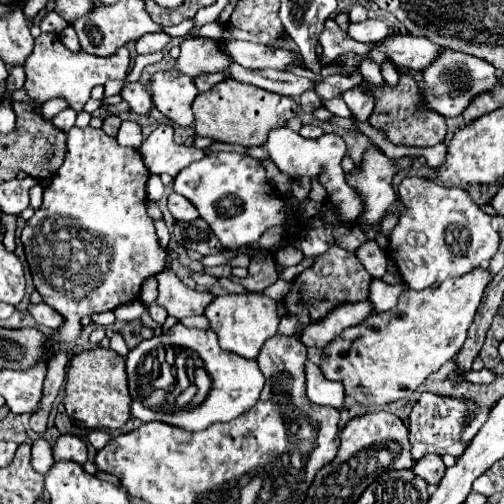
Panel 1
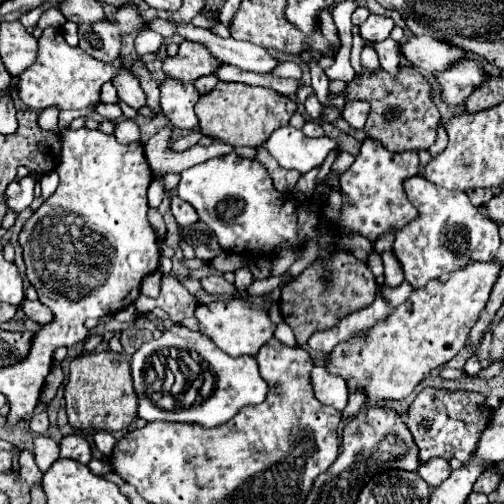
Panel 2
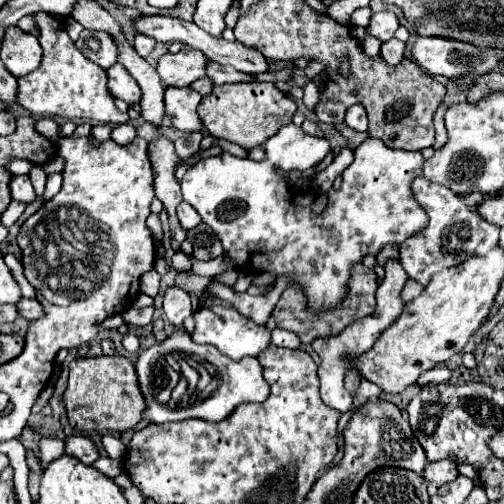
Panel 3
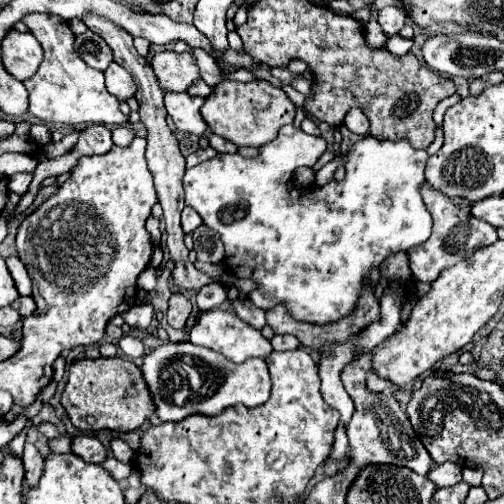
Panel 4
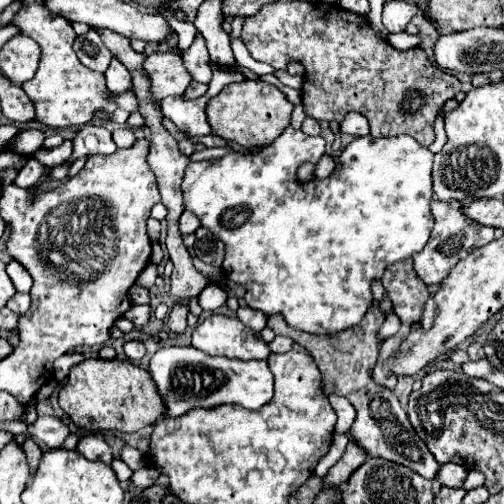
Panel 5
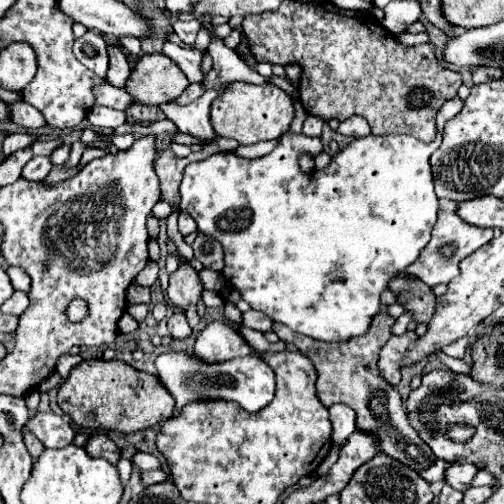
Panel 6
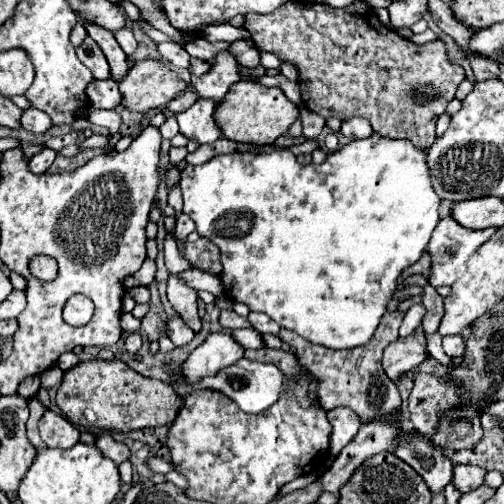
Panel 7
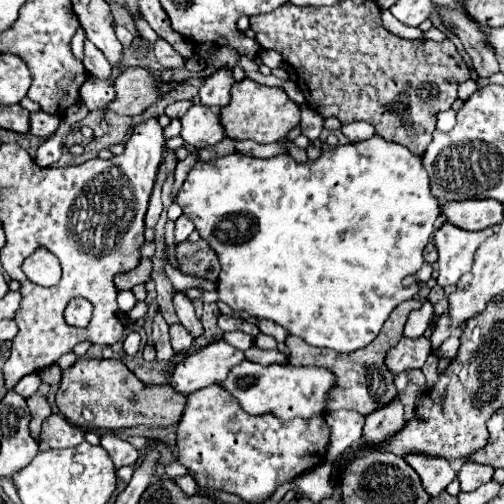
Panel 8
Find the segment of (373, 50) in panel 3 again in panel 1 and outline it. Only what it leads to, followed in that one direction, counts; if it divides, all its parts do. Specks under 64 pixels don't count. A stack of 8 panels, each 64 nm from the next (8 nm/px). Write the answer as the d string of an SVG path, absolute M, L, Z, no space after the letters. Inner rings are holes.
M364 56L362 64L360 64L360 72L362 72L364 80L366 80L366 82L370 82L372 86L376 86L376 84L382 84L382 82L384 82L380 66L378 66L376 62L372 62L368 56Z

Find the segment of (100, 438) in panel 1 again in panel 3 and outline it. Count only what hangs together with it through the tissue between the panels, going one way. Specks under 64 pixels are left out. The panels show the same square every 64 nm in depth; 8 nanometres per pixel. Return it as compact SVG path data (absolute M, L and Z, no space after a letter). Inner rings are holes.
M106 434L106 436L102 438L102 442L104 442L104 448L106 448L106 452L108 452L110 458L116 458L116 460L124 462L126 452L128 452L126 444L122 444L116 436L110 436L110 434Z

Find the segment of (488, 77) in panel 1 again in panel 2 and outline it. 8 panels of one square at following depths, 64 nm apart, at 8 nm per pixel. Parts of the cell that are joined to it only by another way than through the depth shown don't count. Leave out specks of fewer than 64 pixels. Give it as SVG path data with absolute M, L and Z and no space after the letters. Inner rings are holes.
M462 60L460 64L454 64L450 72L442 72L436 76L438 76L440 92L444 100L452 106L458 106L472 94L474 88L478 88L484 82L486 70L482 62Z

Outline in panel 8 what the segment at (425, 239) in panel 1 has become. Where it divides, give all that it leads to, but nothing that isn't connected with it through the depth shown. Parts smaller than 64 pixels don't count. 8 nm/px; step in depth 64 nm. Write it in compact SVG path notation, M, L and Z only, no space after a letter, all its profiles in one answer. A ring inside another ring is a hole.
M444 224L436 234L434 242L438 248L438 278L440 286L456 284L462 274L470 272L474 264L474 254L480 244L494 234L492 228L478 232L468 232L452 224Z

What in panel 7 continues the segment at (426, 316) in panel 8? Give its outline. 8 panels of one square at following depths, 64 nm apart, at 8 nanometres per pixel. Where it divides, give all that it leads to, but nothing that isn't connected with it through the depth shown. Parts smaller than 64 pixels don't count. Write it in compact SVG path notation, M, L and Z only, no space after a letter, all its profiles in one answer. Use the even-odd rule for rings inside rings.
M412 306L406 316L404 316L404 324L400 328L400 336L410 336L416 332L416 328L422 326L422 318L426 316L424 308L422 306Z

